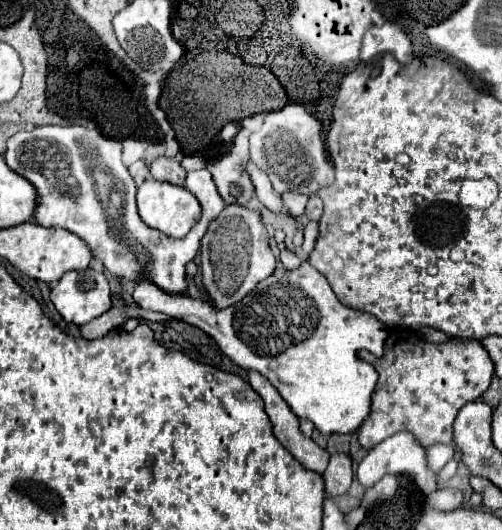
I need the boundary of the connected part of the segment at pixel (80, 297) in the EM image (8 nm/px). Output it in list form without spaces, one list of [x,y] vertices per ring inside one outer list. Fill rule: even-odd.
[[[93,269],[69,271],[51,287],[51,303],[67,323],[85,325],[111,309],[107,277]]]

